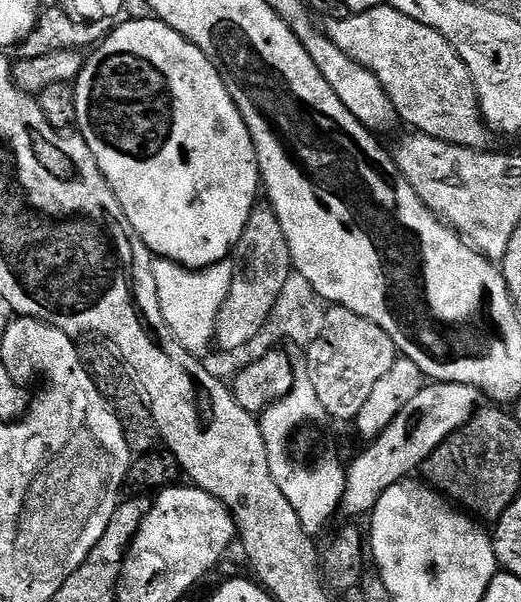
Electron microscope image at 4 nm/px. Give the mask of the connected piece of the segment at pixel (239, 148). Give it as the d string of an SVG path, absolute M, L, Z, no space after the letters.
M157 17L150 19L134 19L131 23L119 22L113 30L90 52L94 51L82 64L82 71L73 84L76 97L76 124L82 139L92 149L102 170L102 176L108 181L116 201L124 209L124 217L136 229L140 241L155 256L171 259L191 269L205 269L216 263L229 260L240 241L240 233L244 233L244 225L248 225L248 217L260 199L260 176L258 173L258 154L254 148L252 137L248 133L248 125L244 125L244 117L240 117L240 109L236 109L236 101L228 93L220 73L214 63L196 45L189 43L176 29Z

